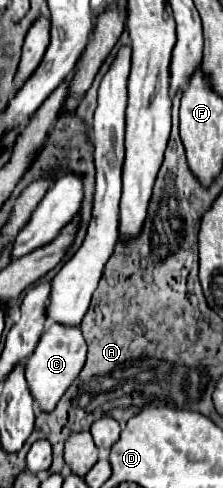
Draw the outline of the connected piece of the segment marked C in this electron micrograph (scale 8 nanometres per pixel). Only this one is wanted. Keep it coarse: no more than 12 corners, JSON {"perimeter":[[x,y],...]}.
{"perimeter":[[47,324],[25,368],[43,412],[85,364],[79,326]]}

